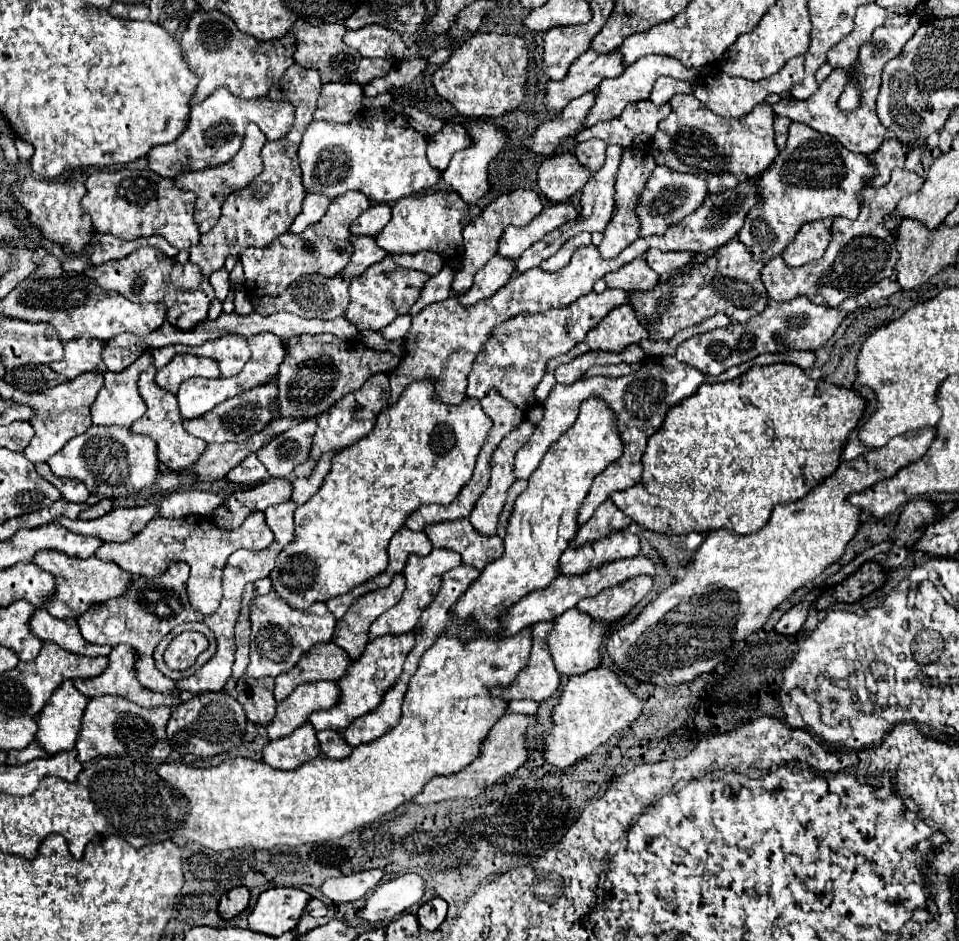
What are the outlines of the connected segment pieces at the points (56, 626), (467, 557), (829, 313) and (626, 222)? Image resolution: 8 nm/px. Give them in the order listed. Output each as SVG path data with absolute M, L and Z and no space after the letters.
M44 607L34 611L34 617L30 617L28 627L30 627L30 633L36 635L38 639L54 641L70 653L98 657L98 655L108 655L112 651L106 645L88 643L86 639L82 639L82 633L78 631L78 623L74 619L56 619Z
M468 519L426 525L424 533L434 547L460 553L462 563L470 567L474 565L478 571L482 571L490 561L498 559L504 551L504 541L498 535L488 537L478 533Z
M882 279L868 291L864 291L858 297L846 299L838 307L816 307L816 303L810 303L806 297L798 297L792 301L784 303L774 303L770 301L762 313L752 317L748 323L730 323L724 329L714 329L702 335L694 335L686 339L684 343L678 345L676 349L676 359L690 363L698 371L706 375L720 375L728 367L740 365L744 361L750 361L762 353L782 353L782 351L816 351L826 345L826 341L834 335L836 327L846 319L848 313L856 311L858 307L866 307L868 303L880 299L880 297L890 297L898 293L902 287L894 279Z
M650 145L642 147L626 147L622 151L622 163L616 173L614 183L614 213L610 223L606 225L604 239L598 245L598 251L604 259L616 257L624 247L628 247L632 241L638 239L638 215L634 215L634 199L642 193L642 187L646 187L646 179L650 179L650 173L654 173L654 155L650 155Z

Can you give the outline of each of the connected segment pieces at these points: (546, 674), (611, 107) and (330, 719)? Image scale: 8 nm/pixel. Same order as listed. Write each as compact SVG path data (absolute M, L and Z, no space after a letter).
M548 621L532 625L532 655L528 665L516 675L514 683L508 683L508 687L492 687L490 693L494 697L544 701L558 689L560 675L552 663L546 639L550 629L552 625Z
M664 55L642 57L636 63L632 63L630 67L626 67L622 75L618 75L614 79L602 79L602 83L596 89L594 107L590 109L590 115L586 115L584 129L596 125L598 121L608 121L608 119L618 117L622 113L622 109L626 107L626 103L632 103L632 101L638 101L638 99L648 99L648 95L650 95L650 91L652 91L652 87L656 83L656 79L662 77L662 75L670 75L670 77L682 79L682 81L686 81L686 79L692 81L692 69L686 69L686 67L682 67L682 63L678 63L678 59L664 57Z
M412 631L402 633L402 635L382 635L374 641L370 641L366 645L364 653L360 655L360 659L352 661L346 675L336 681L336 685L340 689L338 703L330 709L314 711L310 715L308 721L314 725L314 729L316 731L322 731L322 729L340 731L340 729L346 729L356 717L362 717L362 715L374 711L382 703L384 693L400 679L404 659L406 659L406 655L410 653L412 647L414 647L414 633Z

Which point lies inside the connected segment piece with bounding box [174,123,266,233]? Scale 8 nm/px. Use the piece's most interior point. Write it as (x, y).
(212, 185)

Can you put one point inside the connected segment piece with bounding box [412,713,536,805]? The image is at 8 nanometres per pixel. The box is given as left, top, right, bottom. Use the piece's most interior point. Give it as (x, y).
(504, 750)

